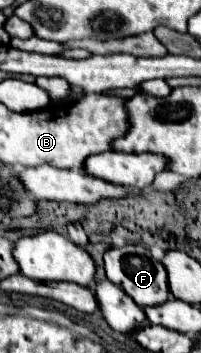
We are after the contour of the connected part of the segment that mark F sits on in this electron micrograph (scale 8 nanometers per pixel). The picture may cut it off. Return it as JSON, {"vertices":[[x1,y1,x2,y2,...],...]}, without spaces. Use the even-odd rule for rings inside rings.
{"vertices":[[126,244,122,248,110,248,104,254,106,264,106,278,120,286,138,306,156,306,166,302,168,298,168,280,164,266,152,258,148,248,142,248,140,244]]}

